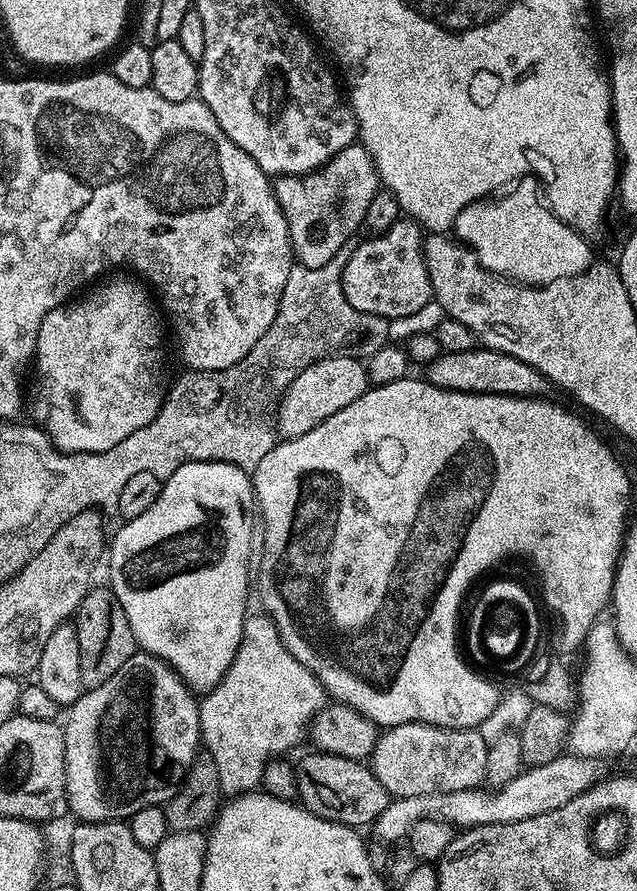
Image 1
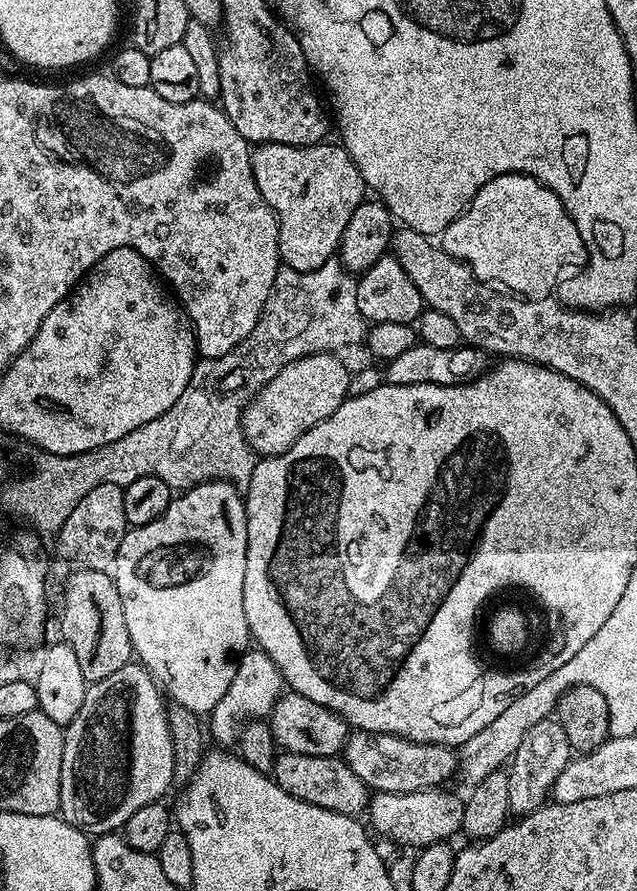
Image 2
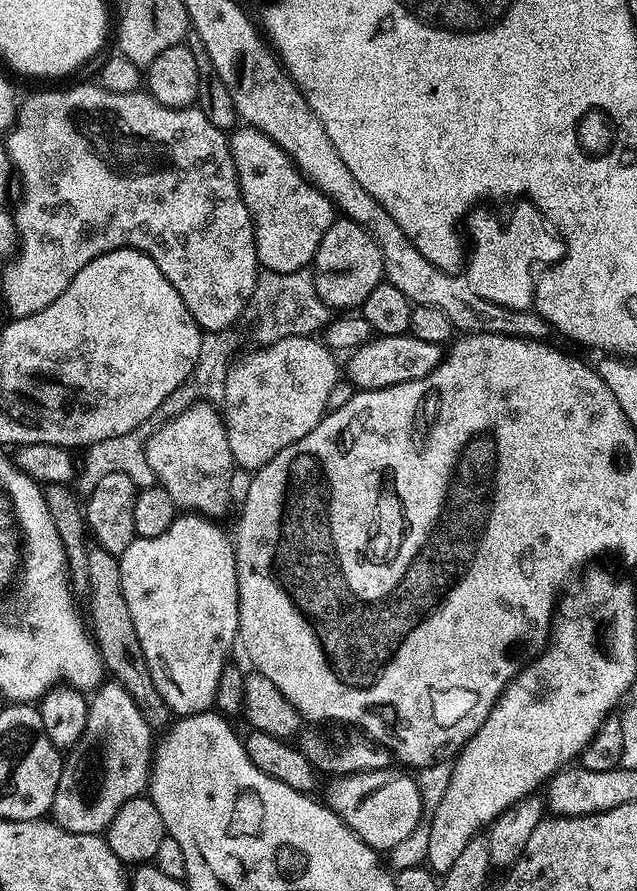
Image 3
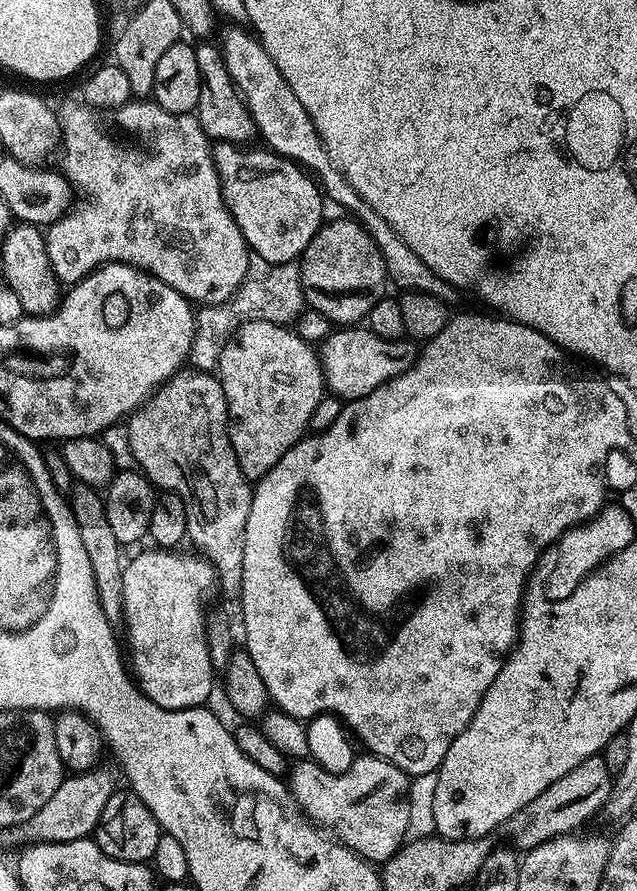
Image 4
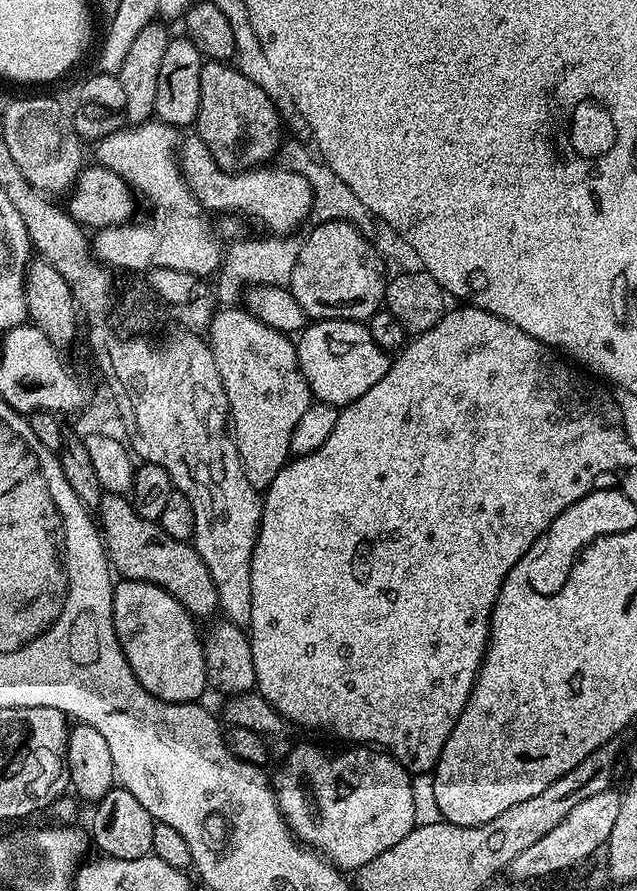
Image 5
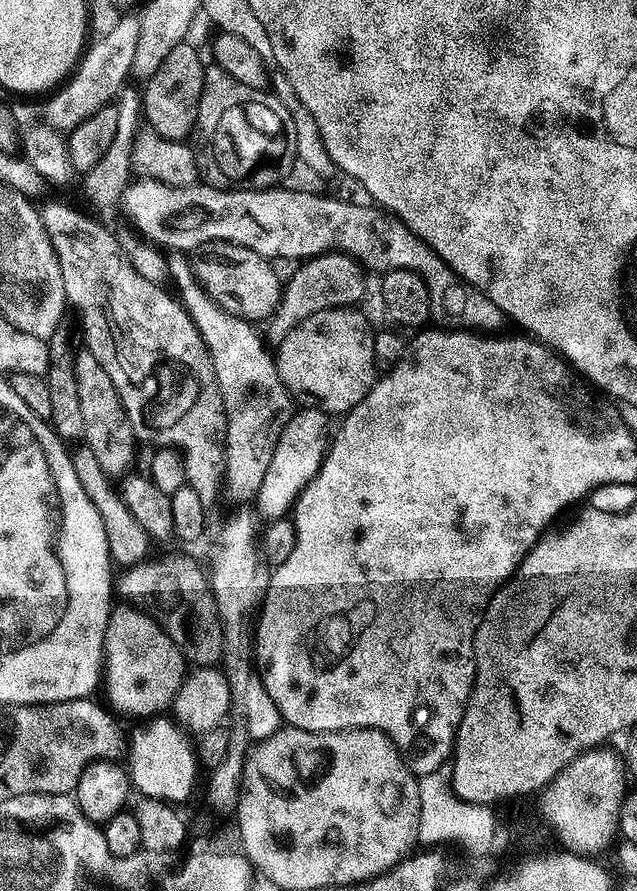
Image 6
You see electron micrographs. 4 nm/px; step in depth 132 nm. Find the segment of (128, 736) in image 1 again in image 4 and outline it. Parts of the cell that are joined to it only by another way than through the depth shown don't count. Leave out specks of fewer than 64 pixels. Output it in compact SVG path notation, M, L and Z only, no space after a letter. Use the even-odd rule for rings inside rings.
M99 766L65 775L58 790L50 794L50 802L46 802L46 806L42 806L38 814L34 814L26 822L16 824L13 828L3 829L2 836L8 844L22 840L38 844L53 844L54 842L74 842L91 837L98 826L98 818L102 818L102 810L106 810L106 802L110 802L117 788L115 778Z

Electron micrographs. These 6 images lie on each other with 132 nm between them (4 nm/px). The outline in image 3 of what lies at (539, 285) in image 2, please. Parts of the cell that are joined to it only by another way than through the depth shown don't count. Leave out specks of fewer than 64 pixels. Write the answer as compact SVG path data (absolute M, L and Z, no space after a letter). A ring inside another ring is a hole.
M518 200L513 204L515 205L511 208L510 212L505 214L504 217L500 216L490 208L484 208L488 206L478 206L468 214L466 218L466 228L468 224L468 236L472 240L473 248L470 248L468 254L468 259L464 270L464 277L470 288L474 290L476 294L481 295L482 298L486 298L487 301L492 301L496 305L502 305L502 307L506 309L522 309L524 311L529 311L535 303L536 269L534 270L534 266L540 263L544 264L542 266L551 266L556 264L557 261L559 261L561 257L564 256L565 247L564 242L562 239L560 239L559 235L553 229L548 227L547 220L544 218L541 212L537 210L535 204L529 200Z

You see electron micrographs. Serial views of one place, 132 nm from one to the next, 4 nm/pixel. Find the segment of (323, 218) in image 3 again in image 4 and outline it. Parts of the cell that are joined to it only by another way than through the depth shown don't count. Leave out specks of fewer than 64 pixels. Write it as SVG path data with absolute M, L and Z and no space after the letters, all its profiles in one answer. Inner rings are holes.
M217 140L212 145L212 157L220 175L226 206L255 255L271 264L299 261L310 240L325 223L325 197L317 181L300 165L267 147L248 147L252 146L225 140Z

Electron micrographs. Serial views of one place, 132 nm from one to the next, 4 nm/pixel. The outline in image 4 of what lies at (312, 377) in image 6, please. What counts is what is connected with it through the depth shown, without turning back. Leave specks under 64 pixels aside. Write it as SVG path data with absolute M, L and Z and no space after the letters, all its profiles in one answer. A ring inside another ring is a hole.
M340 326L319 345L318 355L324 371L324 383L327 391L333 396L339 396L341 401L347 402L357 400L374 390L378 390L384 384L389 384L396 376L410 370L416 361L418 348L408 338L384 340L378 334L371 332L367 326Z

